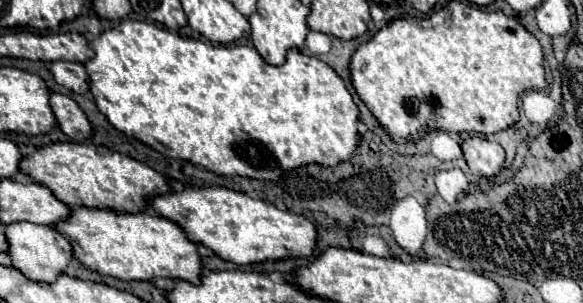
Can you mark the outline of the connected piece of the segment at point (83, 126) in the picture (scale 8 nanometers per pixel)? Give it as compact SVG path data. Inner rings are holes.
M50 94L50 108L54 112L54 118L60 126L60 130L74 142L84 142L92 136L92 128L90 122L86 120L84 112L80 110L80 106L64 96L64 94Z

